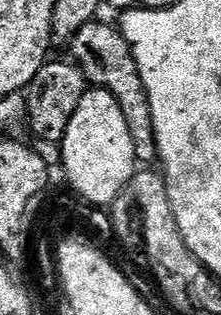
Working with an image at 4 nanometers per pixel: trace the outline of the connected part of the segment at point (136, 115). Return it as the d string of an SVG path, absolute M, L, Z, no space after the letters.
M96 19L77 35L69 43L70 60L85 75L88 86L101 87L112 93L121 103L121 111L129 123L129 131L133 135L133 147L135 148L135 160L140 166L147 167L150 161L154 162L159 156L155 146L155 132L151 119L151 108L147 102L145 83L141 79L141 71L135 62L135 56L131 45L124 39L122 32L111 25L106 25L103 19Z

